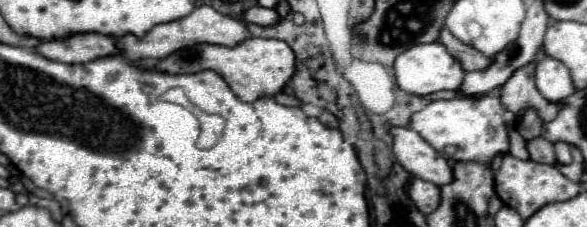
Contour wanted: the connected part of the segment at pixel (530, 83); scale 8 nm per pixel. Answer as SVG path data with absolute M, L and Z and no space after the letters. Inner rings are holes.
M528 64L520 70L516 70L512 74L512 78L500 88L500 92L496 92L496 96L500 98L504 110L514 112L518 118L524 116L524 112L528 108L534 108L538 112L538 116L548 122L554 120L558 114L558 106L548 102L534 84L534 68L536 64Z

